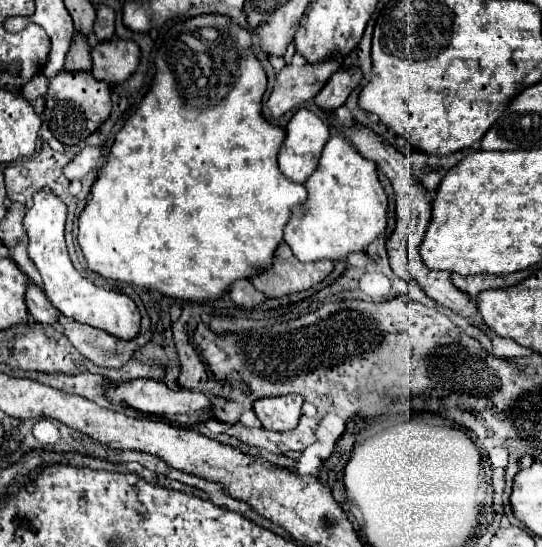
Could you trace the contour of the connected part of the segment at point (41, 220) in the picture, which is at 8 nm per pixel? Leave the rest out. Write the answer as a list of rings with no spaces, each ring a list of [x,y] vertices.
[[[44,190],[34,194],[32,206],[28,208],[28,212],[24,216],[24,230],[30,238],[28,254],[44,278],[44,292],[46,292],[48,300],[64,316],[74,318],[76,322],[104,330],[110,336],[116,336],[120,340],[136,338],[142,316],[140,316],[134,300],[122,292],[94,286],[90,280],[86,280],[74,268],[74,264],[68,256],[68,250],[66,250],[66,242],[64,242],[64,220],[66,220],[66,204],[52,192],[44,192]]]

